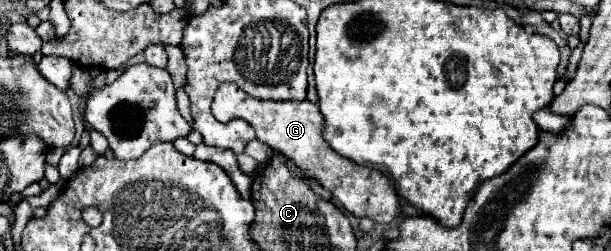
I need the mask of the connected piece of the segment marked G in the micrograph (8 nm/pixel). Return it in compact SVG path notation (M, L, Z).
M221 84L221 88L215 94L215 100L213 100L213 116L219 122L229 122L233 118L247 120L255 128L257 138L261 142L265 142L271 148L293 158L305 174L315 176L343 204L343 208L349 214L353 214L355 218L371 218L377 224L391 224L391 222L399 220L401 198L397 198L395 188L391 186L389 178L383 172L377 172L375 168L353 164L353 160L349 160L349 158L333 152L333 148L329 148L329 142L323 138L325 116L321 116L321 110L317 108L317 104L313 104L309 100L305 100L305 102L255 100L255 98L247 96L235 84Z

